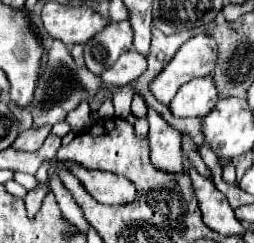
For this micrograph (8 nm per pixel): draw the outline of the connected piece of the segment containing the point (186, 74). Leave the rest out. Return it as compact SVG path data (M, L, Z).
M195 35L191 37L175 57L167 63L167 67L151 81L153 95L169 105L179 87L195 77L207 77L215 69L217 61L217 43L211 35Z

